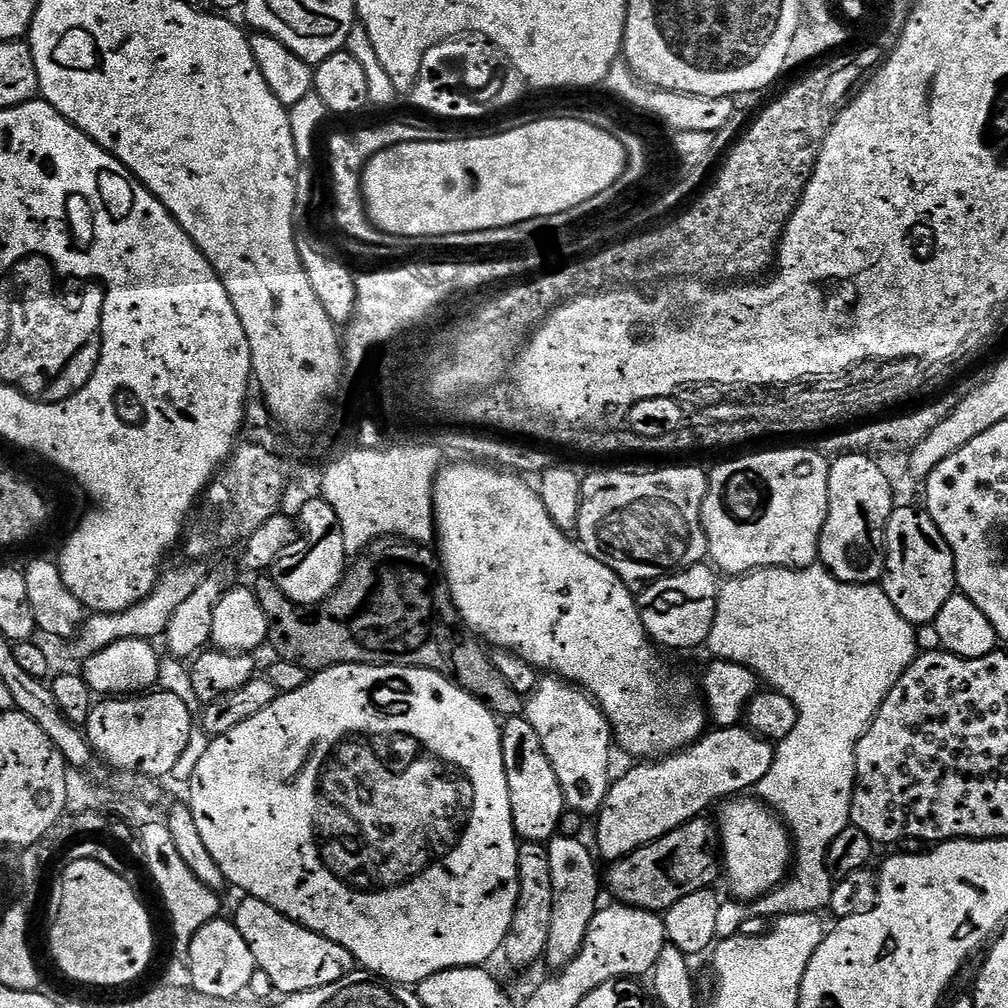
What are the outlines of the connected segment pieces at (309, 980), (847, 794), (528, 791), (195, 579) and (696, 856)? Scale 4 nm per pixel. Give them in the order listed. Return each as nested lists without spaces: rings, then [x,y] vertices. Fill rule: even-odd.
[[[245,895],[243,899],[236,908],[236,930],[242,934],[246,946],[250,946],[255,967],[266,971],[277,993],[293,996],[299,992],[318,990],[354,971],[354,961],[346,946],[338,946],[338,942],[303,928],[258,898]]]
[[[823,566],[797,569],[758,568],[746,576],[733,576],[725,579],[719,585],[716,598],[716,617],[708,635],[707,651],[712,651],[711,655],[717,660],[746,666],[763,683],[765,680],[768,683],[765,685],[771,691],[781,692],[786,698],[790,698],[790,702],[794,702],[797,709],[798,722],[794,726],[794,730],[790,730],[790,734],[786,734],[786,738],[775,745],[774,766],[770,766],[766,778],[762,778],[762,782],[758,782],[754,789],[755,795],[788,826],[791,839],[794,841],[794,863],[791,865],[790,875],[779,888],[775,888],[773,892],[768,892],[758,900],[741,902],[735,898],[725,899],[718,910],[717,941],[729,940],[731,936],[737,935],[742,922],[746,922],[747,919],[779,918],[790,914],[810,914],[811,912],[820,914],[823,913],[823,908],[825,911],[831,905],[834,881],[828,872],[828,847],[834,842],[834,838],[838,838],[838,834],[842,834],[842,830],[846,830],[850,826],[852,795],[856,789],[856,747],[862,734],[866,734],[866,730],[874,722],[882,702],[886,702],[886,694],[890,694],[890,690],[894,690],[898,678],[902,678],[902,674],[916,659],[918,655],[916,632],[917,629],[910,622],[906,622],[906,618],[902,618],[902,614],[898,614],[898,610],[894,610],[894,602],[890,602],[890,598],[886,598],[883,587],[876,584],[841,584],[840,580],[834,578],[831,572]]]
[[[526,718],[505,719],[500,737],[516,835],[521,841],[544,844],[561,831],[560,819],[566,813],[562,786],[558,786],[558,774],[554,774],[554,766],[550,766],[550,758],[546,758],[546,750],[542,750],[542,742],[538,742],[538,734],[534,734],[534,726],[530,726]]]
[[[190,560],[184,563],[188,564],[178,566],[172,570],[167,569],[161,575],[155,590],[142,603],[138,603],[122,612],[93,613],[84,622],[78,633],[77,642],[79,641],[78,650],[82,654],[81,657],[94,656],[100,653],[102,649],[105,649],[106,646],[126,638],[153,641],[163,637],[178,608],[208,578],[212,569],[208,560]]]
[[[697,818],[675,828],[670,834],[653,844],[642,846],[638,851],[615,861],[606,872],[606,888],[613,892],[615,899],[622,904],[631,904],[633,908],[645,908],[647,912],[663,914],[667,912],[678,898],[686,898],[686,894],[694,894],[694,890],[712,888],[716,879],[722,876],[722,845],[720,834],[715,823],[708,818]]]

